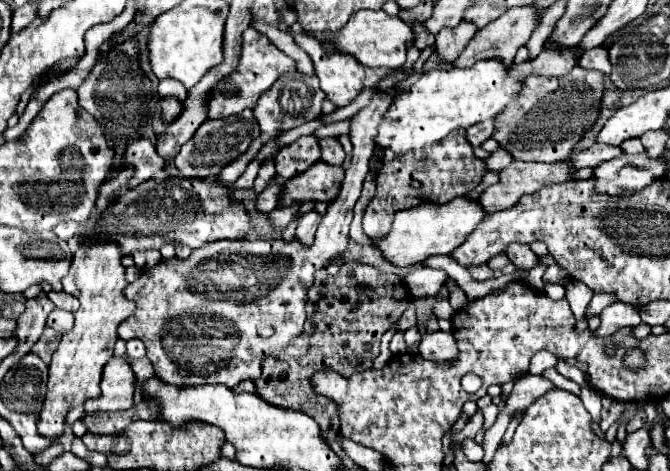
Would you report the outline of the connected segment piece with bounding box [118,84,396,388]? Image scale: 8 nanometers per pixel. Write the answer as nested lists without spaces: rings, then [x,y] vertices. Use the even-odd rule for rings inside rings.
[[[376,84],[370,104],[350,118],[350,140],[354,146],[352,162],[346,170],[342,190],[328,206],[310,248],[296,244],[296,254],[292,254],[296,258],[282,256],[272,262],[258,258],[222,264],[210,260],[200,262],[194,270],[192,266],[198,260],[170,258],[144,270],[136,282],[124,288],[124,296],[136,302],[136,310],[118,326],[118,336],[122,340],[140,338],[146,344],[148,358],[152,360],[158,378],[176,386],[224,384],[234,388],[246,378],[258,378],[264,356],[286,348],[292,338],[302,334],[306,292],[314,280],[314,272],[346,250],[352,208],[360,198],[362,182],[370,170],[368,162],[374,156],[374,134],[396,94],[394,90],[396,86],[382,92]],[[206,280],[210,280],[212,292],[220,292],[222,300],[206,300]],[[206,332],[224,336],[210,338]]]

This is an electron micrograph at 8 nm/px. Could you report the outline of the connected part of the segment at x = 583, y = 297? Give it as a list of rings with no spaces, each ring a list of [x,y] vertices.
[[[572,280],[567,284],[565,296],[576,320],[584,318],[585,310],[593,295],[592,290],[582,282]]]

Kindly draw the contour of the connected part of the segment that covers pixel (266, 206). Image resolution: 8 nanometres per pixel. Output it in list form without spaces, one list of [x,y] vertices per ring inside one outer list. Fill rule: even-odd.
[[[272,180],[272,182],[268,184],[268,188],[258,196],[258,200],[256,200],[256,210],[262,212],[262,214],[270,214],[270,212],[274,210],[274,206],[278,204],[280,188],[282,188],[282,184],[278,184],[276,180]]]

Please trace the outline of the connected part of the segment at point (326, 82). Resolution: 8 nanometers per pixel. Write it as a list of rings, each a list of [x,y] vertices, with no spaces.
[[[294,34],[294,40],[312,58],[320,88],[336,108],[350,104],[364,90],[364,68],[358,60],[338,52],[326,56],[320,42],[308,34]]]

